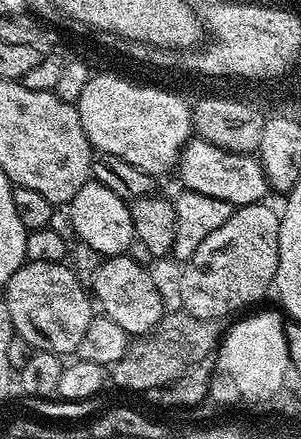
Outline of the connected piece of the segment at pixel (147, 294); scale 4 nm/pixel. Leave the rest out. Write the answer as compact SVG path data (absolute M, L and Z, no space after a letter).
M128 254L106 257L97 270L93 287L94 299L98 307L99 304L103 307L100 308L102 315L113 318L113 322L117 322L117 326L121 326L121 330L125 330L128 337L145 336L163 321L165 303L152 276L152 269L148 265L137 263Z

